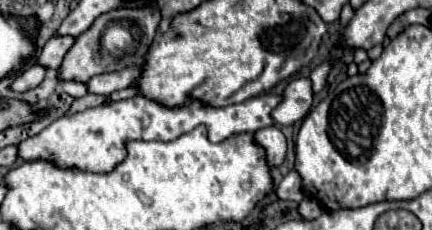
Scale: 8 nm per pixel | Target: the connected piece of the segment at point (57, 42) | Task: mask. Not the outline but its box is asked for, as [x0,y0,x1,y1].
[38,35,76,69]

